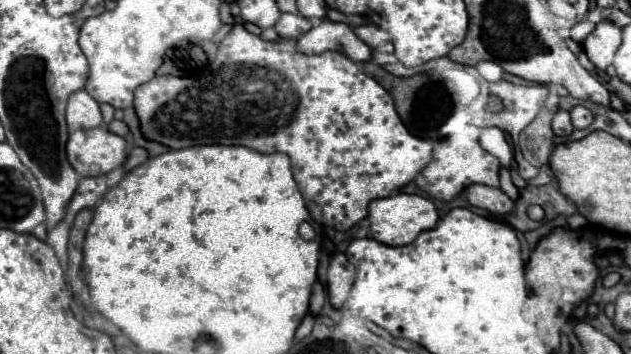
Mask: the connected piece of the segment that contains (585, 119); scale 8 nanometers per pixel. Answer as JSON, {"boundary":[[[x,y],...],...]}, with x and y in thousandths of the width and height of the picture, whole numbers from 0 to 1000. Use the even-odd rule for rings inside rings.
{"boundary":[[[910,299],[903,311],[903,328],[906,328],[910,362],[932,362],[938,350],[938,339],[941,339],[935,305],[929,305],[929,299]]]}

